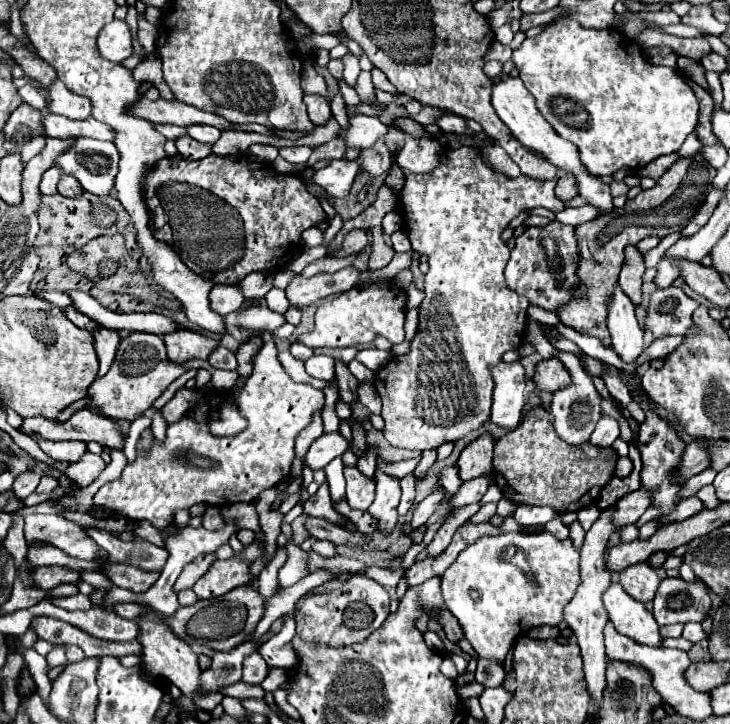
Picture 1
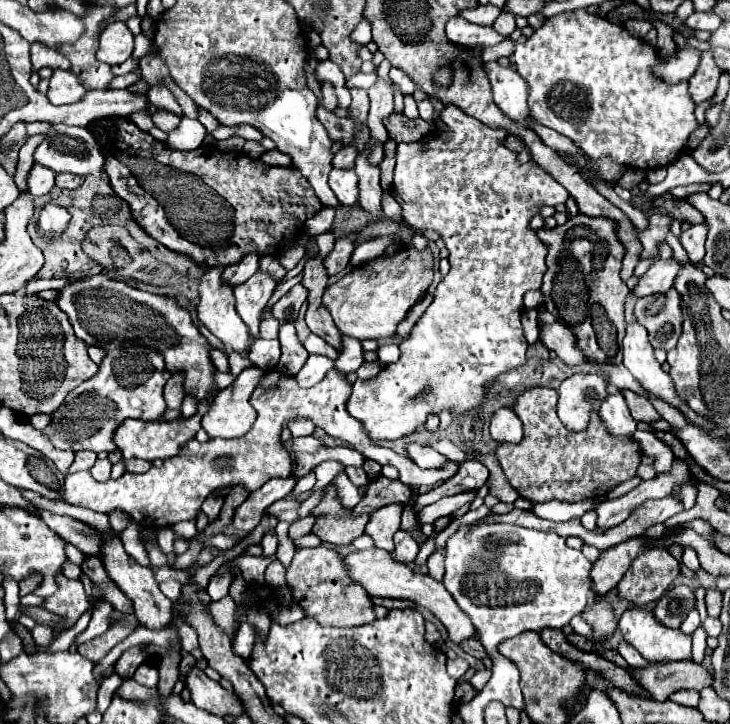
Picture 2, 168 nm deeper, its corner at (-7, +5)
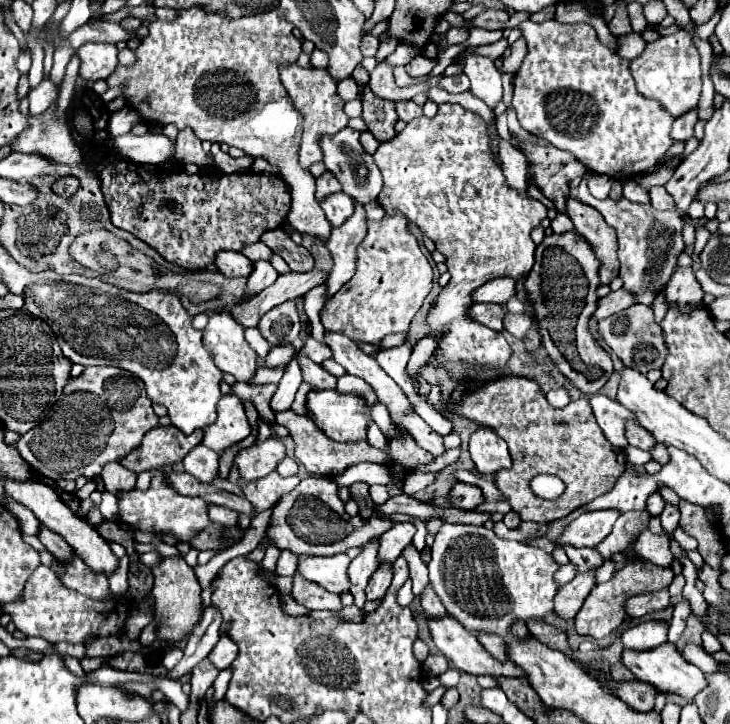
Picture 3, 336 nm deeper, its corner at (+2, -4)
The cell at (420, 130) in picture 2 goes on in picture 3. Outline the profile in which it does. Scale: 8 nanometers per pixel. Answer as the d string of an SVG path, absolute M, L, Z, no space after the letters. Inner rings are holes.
M367 85L362 96L363 120L367 122L369 132L379 140L379 142L389 142L397 136L395 132L395 122L397 112L395 112L395 103L377 98Z

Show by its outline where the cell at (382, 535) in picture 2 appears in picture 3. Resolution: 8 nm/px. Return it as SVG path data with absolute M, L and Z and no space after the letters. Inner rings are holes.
M379 540L367 542L361 548L361 554L357 558L353 558L351 564L349 564L349 578L353 580L351 594L355 598L355 606L359 606L359 608L363 608L365 602L367 602L365 586L367 586L371 574L377 570L377 564L379 564L377 552L379 552Z

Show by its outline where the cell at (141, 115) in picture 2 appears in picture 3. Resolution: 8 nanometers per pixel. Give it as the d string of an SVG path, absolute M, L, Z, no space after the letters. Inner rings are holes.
M126 106L110 115L107 129L112 137L117 137L129 133L141 121L142 118L138 112L134 111L132 107Z

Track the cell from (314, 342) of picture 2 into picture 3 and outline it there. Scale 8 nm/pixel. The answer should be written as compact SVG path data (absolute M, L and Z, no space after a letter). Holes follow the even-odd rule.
M307 338L305 346L297 352L297 356L301 358L311 358L315 364L321 364L325 358L331 358L331 350L327 344L317 342L315 338Z

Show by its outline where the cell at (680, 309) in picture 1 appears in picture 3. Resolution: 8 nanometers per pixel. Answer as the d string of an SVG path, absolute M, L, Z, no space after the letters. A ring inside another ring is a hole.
M635 304L619 314L613 314L609 318L601 320L599 334L617 352L617 356L623 360L623 364L635 366L635 370L641 370L643 374L649 372L651 368L661 368L667 354L669 354L669 348L667 348L665 338L663 338L663 330L655 322L653 308L645 306L645 304Z

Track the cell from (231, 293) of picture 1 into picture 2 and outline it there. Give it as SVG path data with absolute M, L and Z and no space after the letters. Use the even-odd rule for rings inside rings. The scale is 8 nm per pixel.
M246 255L242 261L238 261L238 265L226 267L222 277L230 281L230 285L240 285L242 281L248 281L258 271L258 261L260 261L258 255Z

